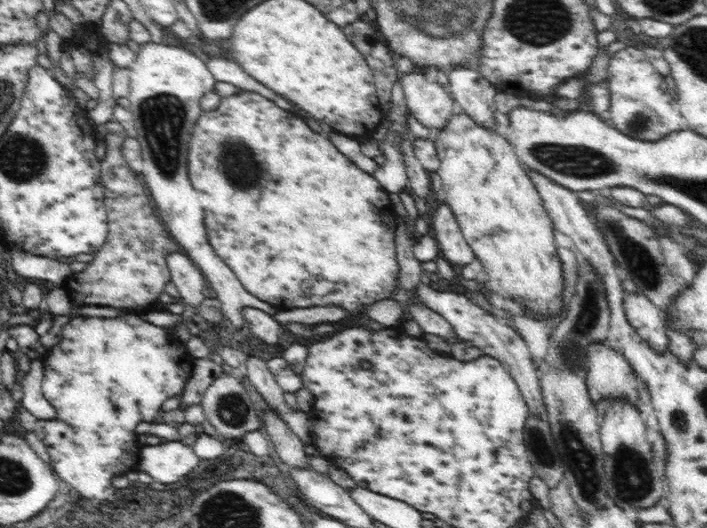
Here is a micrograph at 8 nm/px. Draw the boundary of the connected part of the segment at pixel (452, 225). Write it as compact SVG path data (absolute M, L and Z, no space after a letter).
M446 202L438 205L431 222L440 256L458 270L475 259L474 251L464 239L457 218Z

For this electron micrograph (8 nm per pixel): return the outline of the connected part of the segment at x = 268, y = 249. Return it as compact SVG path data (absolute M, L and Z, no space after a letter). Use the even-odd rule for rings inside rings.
M238 92L234 96L222 97L220 106L211 112L203 111L191 130L190 150L188 150L188 176L192 180L192 186L200 194L200 202L204 208L204 226L208 230L208 240L214 248L214 252L227 264L237 279L244 285L244 288L256 296L257 299L284 306L284 308L308 308L308 306L328 306L328 302L334 302L336 306L346 308L350 314L362 316L368 306L377 303L378 300L390 299L397 285L396 276L399 273L398 261L395 249L394 226L395 208L388 197L387 190L375 179L375 177L364 170L354 166L344 154L336 150L328 138L316 134L310 130L310 126L300 120L298 116L278 108L274 102L266 100L264 96L256 92ZM284 232L290 232L290 246L284 242Z

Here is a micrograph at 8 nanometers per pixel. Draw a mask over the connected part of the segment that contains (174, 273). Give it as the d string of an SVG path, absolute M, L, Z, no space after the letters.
M178 252L168 254L166 264L171 272L171 282L176 285L179 297L185 304L182 316L188 320L194 314L202 314L200 306L205 299L202 288L207 285L207 282L201 270L188 256Z

